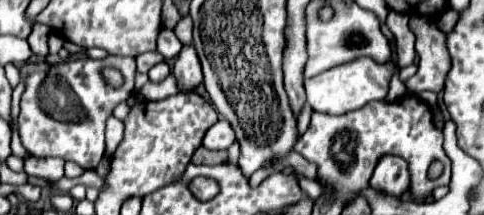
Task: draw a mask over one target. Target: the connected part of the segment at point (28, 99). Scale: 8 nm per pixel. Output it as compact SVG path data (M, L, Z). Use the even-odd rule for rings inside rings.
M108 55L106 59L76 59L76 61L62 61L62 63L24 63L20 69L20 77L26 85L22 99L20 99L20 139L24 149L32 157L62 157L64 161L74 161L82 169L96 169L104 155L104 131L106 131L106 119L114 113L114 107L134 93L134 75L136 75L136 63L132 57L114 57ZM102 67L116 67L122 71L128 83L124 83L120 89L110 89L104 85L100 71Z

